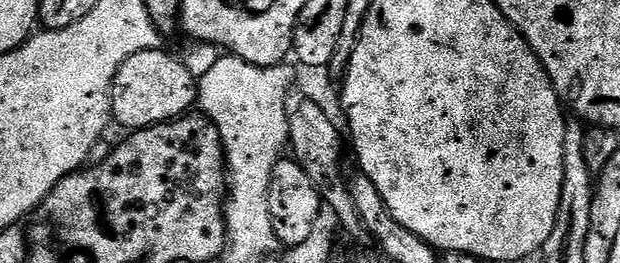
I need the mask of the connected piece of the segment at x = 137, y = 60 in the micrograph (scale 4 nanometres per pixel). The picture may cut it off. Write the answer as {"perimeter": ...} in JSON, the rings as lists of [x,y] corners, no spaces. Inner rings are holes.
{"perimeter":[[[155,49],[153,51],[145,51],[144,53],[135,53],[133,57],[128,57],[128,61],[124,61],[124,65],[120,65],[120,69],[116,73],[114,78],[114,88],[110,94],[110,114],[115,124],[119,123],[122,127],[127,127],[127,132],[133,133],[135,131],[142,131],[145,127],[151,127],[152,125],[160,125],[166,123],[170,119],[178,119],[181,115],[187,114],[198,102],[198,79],[196,75],[193,75],[180,60],[174,55],[169,55],[166,49]]]}

